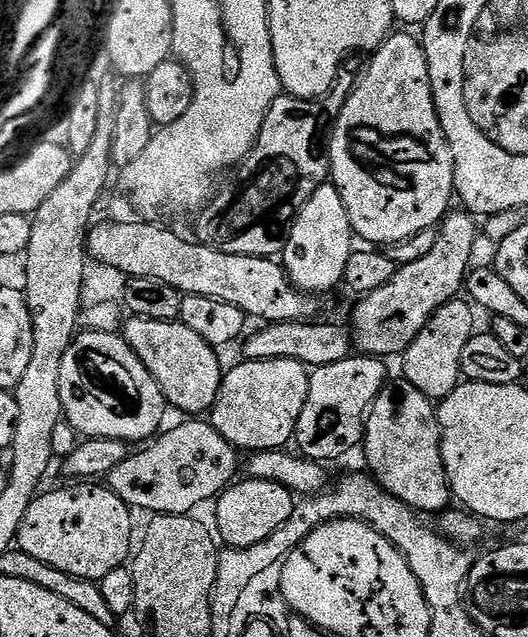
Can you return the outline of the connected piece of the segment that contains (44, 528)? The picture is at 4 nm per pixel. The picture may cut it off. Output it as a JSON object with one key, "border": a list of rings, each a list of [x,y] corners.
{"border":[[[69,486],[73,487],[38,494],[27,509],[27,517],[23,517],[16,546],[35,557],[35,561],[63,569],[63,573],[71,573],[71,577],[99,581],[130,562],[135,547],[134,512],[108,486]]]}

